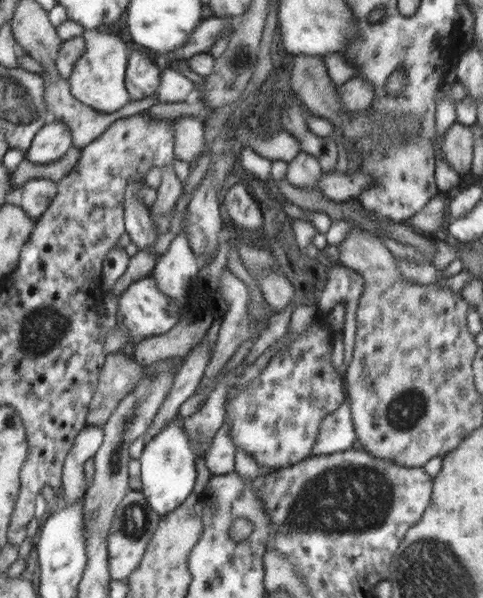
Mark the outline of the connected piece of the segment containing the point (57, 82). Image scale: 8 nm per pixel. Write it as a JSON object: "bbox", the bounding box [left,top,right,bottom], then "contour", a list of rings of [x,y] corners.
{"bbox":[41,74,156,149],"contour":[[[55,74],[53,79],[49,76],[42,76],[44,80],[44,96],[41,98],[41,109],[50,112],[54,116],[54,121],[60,121],[64,123],[70,134],[72,134],[72,144],[75,148],[83,149],[89,142],[92,142],[94,138],[98,138],[102,132],[117,118],[126,117],[128,114],[145,113],[145,111],[156,102],[156,92],[148,98],[142,98],[142,100],[131,99],[127,104],[121,106],[118,110],[110,113],[99,113],[93,108],[82,104],[79,100],[76,100],[69,92],[69,84],[62,79],[59,74]]]}

